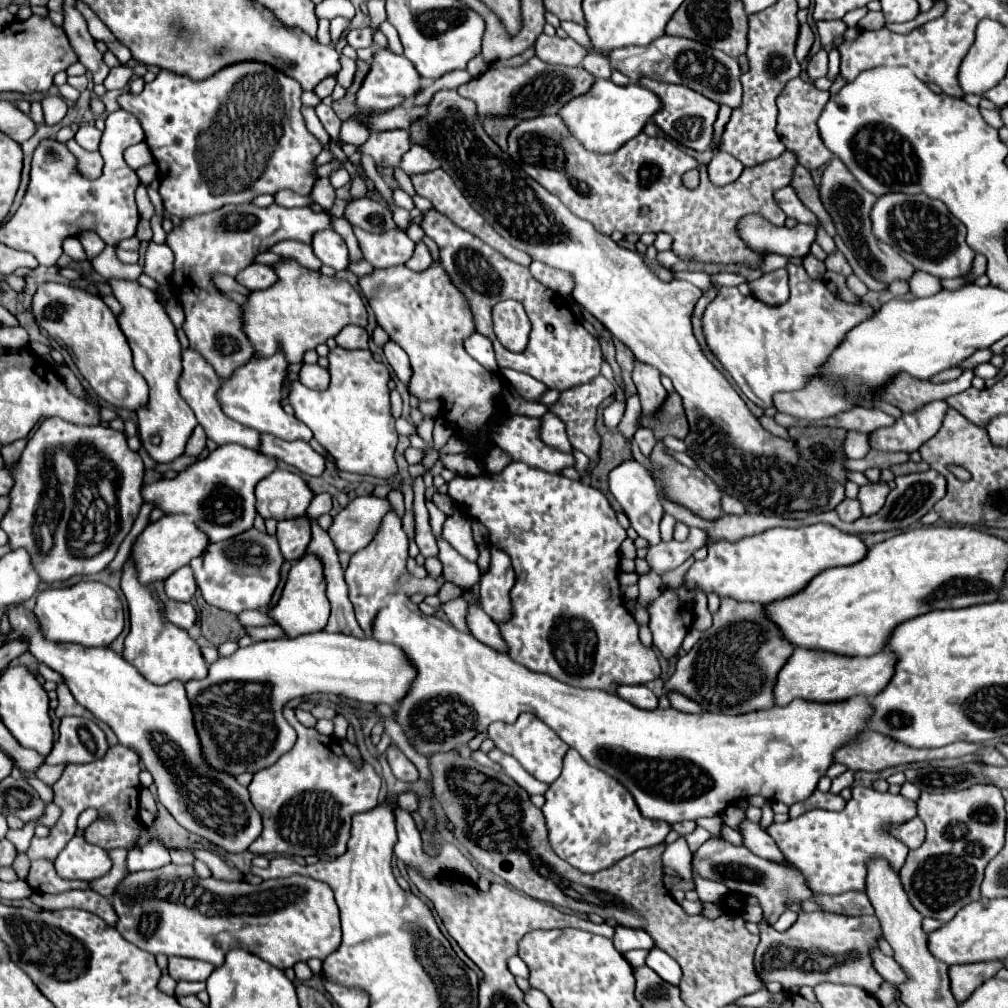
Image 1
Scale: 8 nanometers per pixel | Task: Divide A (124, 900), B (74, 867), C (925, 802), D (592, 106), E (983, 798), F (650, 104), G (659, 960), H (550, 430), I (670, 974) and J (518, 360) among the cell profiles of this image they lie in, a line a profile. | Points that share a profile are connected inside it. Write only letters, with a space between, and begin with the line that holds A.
A
B
C E
D F
G I
H
J

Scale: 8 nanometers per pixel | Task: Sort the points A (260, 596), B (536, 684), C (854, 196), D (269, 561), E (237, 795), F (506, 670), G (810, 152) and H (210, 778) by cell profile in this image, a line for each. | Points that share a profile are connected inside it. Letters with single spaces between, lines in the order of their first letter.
A D
B F
C
E H
G

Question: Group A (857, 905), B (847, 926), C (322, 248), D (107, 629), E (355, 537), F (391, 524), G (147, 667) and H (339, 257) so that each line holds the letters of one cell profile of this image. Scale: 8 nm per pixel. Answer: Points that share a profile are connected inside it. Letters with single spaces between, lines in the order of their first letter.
A
B
C H
D
E
F
G

